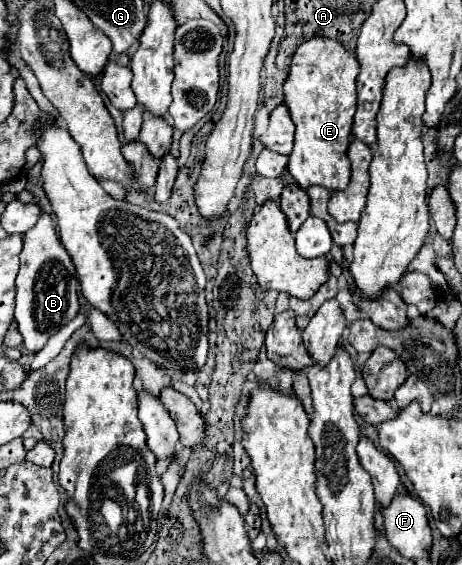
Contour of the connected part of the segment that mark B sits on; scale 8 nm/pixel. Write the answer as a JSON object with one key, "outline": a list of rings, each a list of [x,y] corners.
{"outline":[[[40,213],[38,223],[24,233],[24,247],[20,253],[20,273],[16,279],[16,321],[24,327],[24,345],[28,351],[38,353],[50,335],[76,317],[78,303],[78,275],[74,263],[60,243],[52,217]]]}

